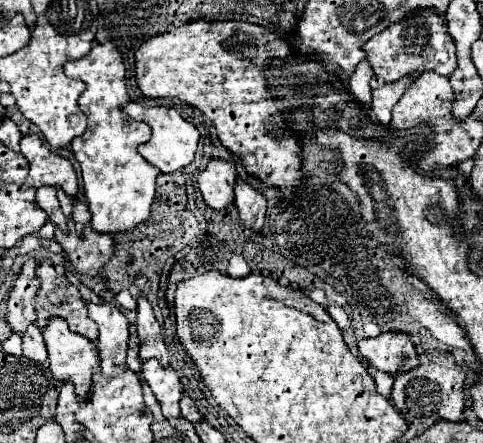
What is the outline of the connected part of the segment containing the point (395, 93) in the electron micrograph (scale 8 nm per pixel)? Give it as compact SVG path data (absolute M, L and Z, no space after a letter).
M402 79L400 83L384 83L380 89L372 91L372 115L380 125L390 123L392 107L398 103L398 99L404 95L412 81L414 79Z

